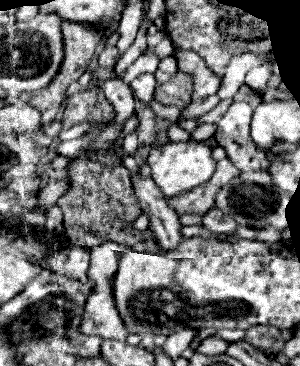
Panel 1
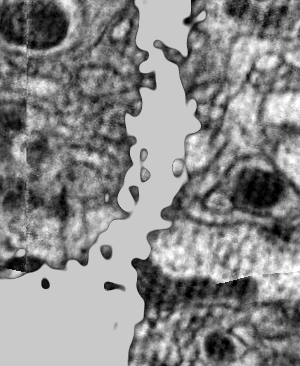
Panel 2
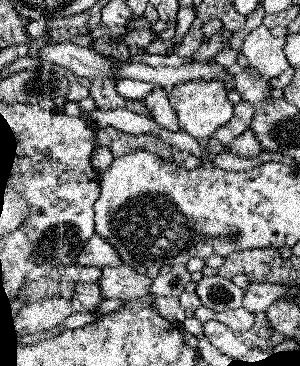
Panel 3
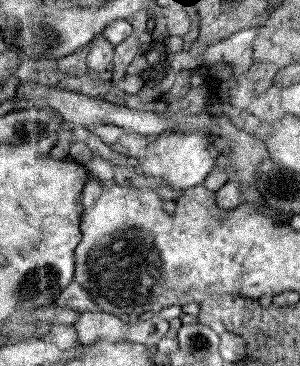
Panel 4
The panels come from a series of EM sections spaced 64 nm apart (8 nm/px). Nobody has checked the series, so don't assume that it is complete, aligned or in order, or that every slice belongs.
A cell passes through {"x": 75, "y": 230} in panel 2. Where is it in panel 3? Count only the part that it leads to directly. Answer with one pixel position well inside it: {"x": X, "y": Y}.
{"x": 101, "y": 159}

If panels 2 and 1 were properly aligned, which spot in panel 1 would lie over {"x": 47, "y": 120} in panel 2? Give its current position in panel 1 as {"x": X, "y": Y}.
{"x": 42, "y": 151}

